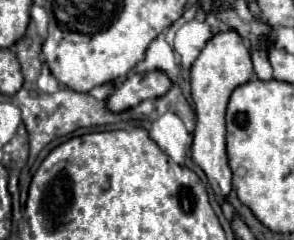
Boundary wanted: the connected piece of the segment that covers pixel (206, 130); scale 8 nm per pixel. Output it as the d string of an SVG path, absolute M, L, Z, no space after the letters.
M225 30L215 34L205 48L201 50L199 58L191 66L191 94L195 102L197 112L197 126L193 132L193 146L191 146L191 158L197 166L203 168L207 174L207 180L215 192L215 198L219 204L229 202L231 192L231 168L227 160L227 146L225 146L225 108L229 102L231 92L245 84L253 76L253 64L251 54L245 48L241 36L235 30Z

